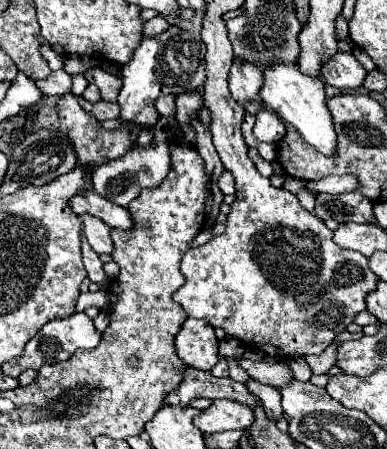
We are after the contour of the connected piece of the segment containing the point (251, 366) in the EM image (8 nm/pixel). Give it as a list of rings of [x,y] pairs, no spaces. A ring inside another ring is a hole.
[[[235,358],[235,362],[249,374],[249,378],[259,380],[263,384],[269,384],[273,388],[283,388],[283,384],[293,378],[293,372],[283,362],[265,364],[265,362],[245,360],[245,358]]]

